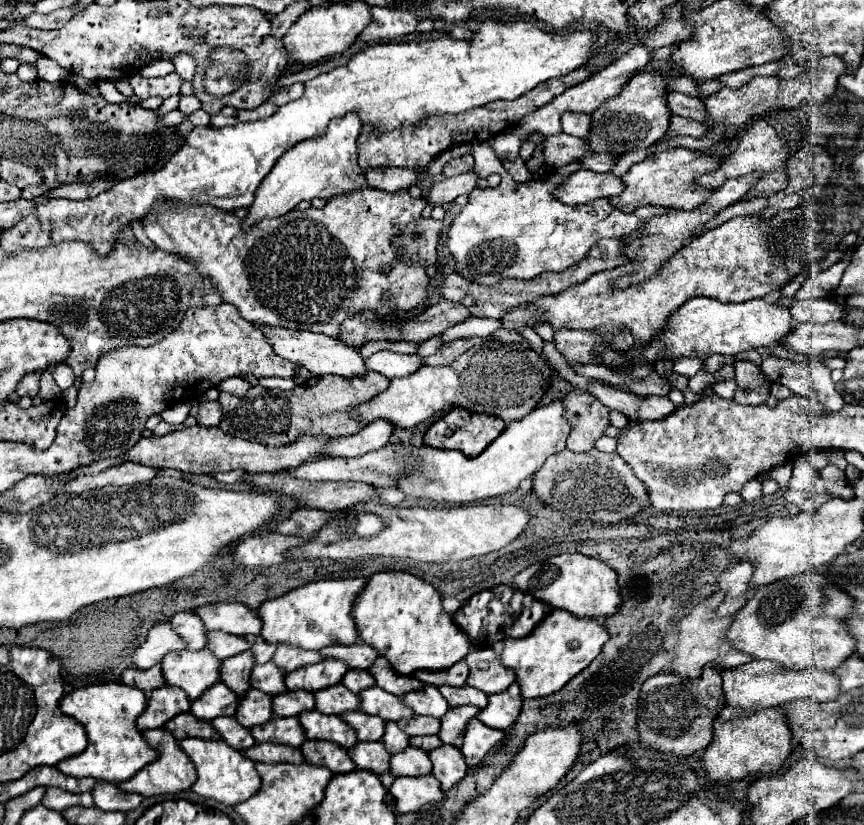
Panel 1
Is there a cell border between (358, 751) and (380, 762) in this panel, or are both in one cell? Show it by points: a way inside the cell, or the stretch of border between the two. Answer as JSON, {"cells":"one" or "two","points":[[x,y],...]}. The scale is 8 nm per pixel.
{"cells":"one","points":[[366,746]]}

